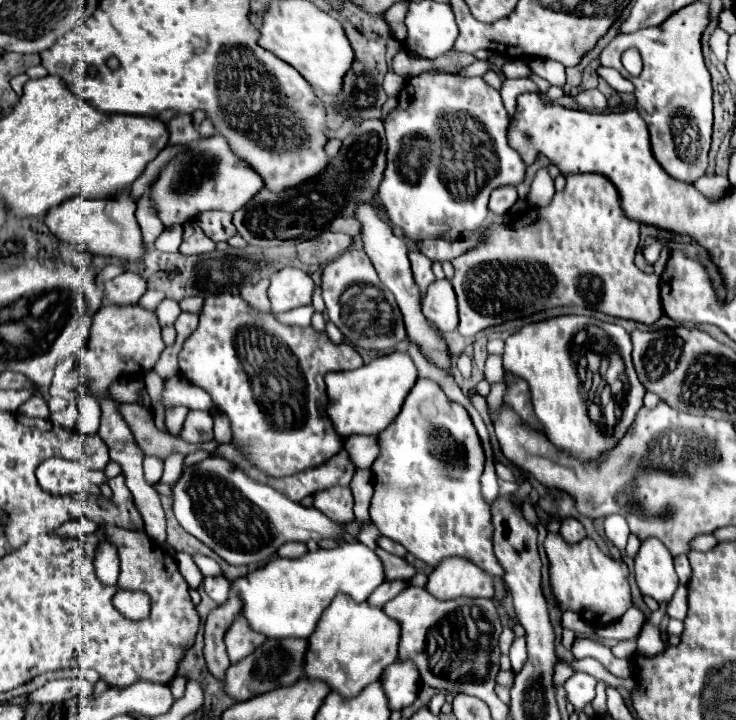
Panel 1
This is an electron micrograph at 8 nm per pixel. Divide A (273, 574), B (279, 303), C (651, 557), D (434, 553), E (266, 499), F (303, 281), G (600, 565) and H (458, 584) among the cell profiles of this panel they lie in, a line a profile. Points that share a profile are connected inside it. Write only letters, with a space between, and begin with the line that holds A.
A
B F
C
D
E
G
H

